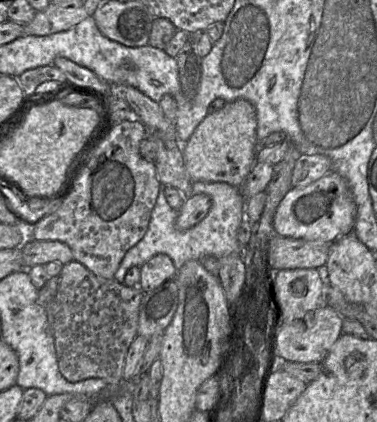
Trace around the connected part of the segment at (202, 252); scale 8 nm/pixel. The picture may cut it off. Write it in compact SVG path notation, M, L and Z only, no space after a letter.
M193 182L192 195L207 194L212 201L208 214L198 224L187 230L178 230L175 221L178 211L168 204L164 188L161 187L147 231L143 238L123 257L114 279L122 283L125 275L131 267L141 267L149 259L157 254L168 255L174 266L180 269L189 260L200 260L205 256L214 256L217 259L230 254L240 254L242 247L237 238L237 231L241 224L243 214L245 216L246 198L241 193L241 188L232 186L226 182Z

